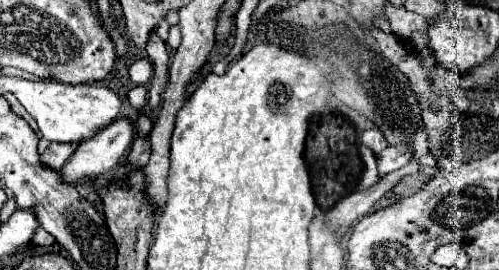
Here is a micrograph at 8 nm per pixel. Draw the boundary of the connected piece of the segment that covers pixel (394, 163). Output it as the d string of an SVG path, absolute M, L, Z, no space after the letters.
M400 143L400 145L394 145L394 147L386 147L378 157L376 157L376 165L378 165L378 175L386 175L388 171L394 171L402 165L406 165L410 161L412 153L410 153L410 147Z

